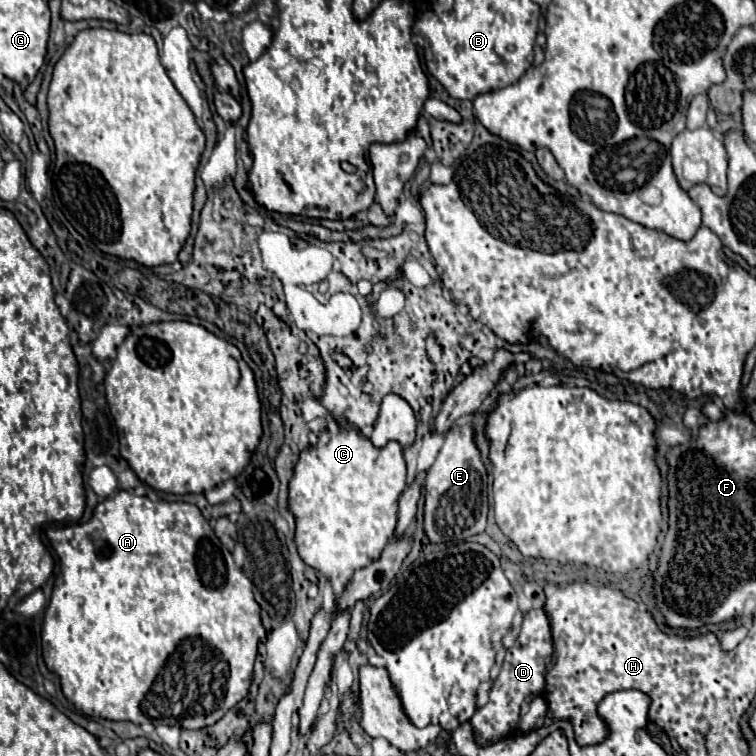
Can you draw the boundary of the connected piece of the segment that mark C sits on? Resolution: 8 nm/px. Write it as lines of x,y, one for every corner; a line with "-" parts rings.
345,424
337,434
323,430
315,446
301,452
293,478
289,480
289,510
295,516
295,544
299,556
305,564
323,572
337,596
341,596
345,584
351,580
351,574
357,568
367,566
371,560
377,560
385,544
391,540
397,524
397,500
405,488
405,460
401,444
391,440
385,448
375,448
369,438
365,438
357,428

